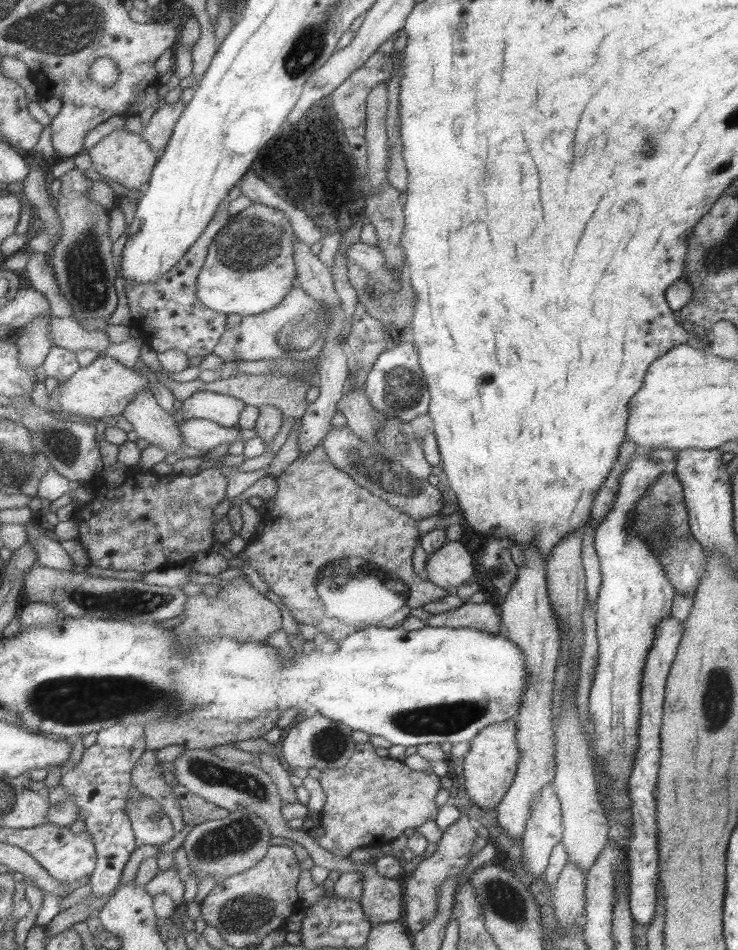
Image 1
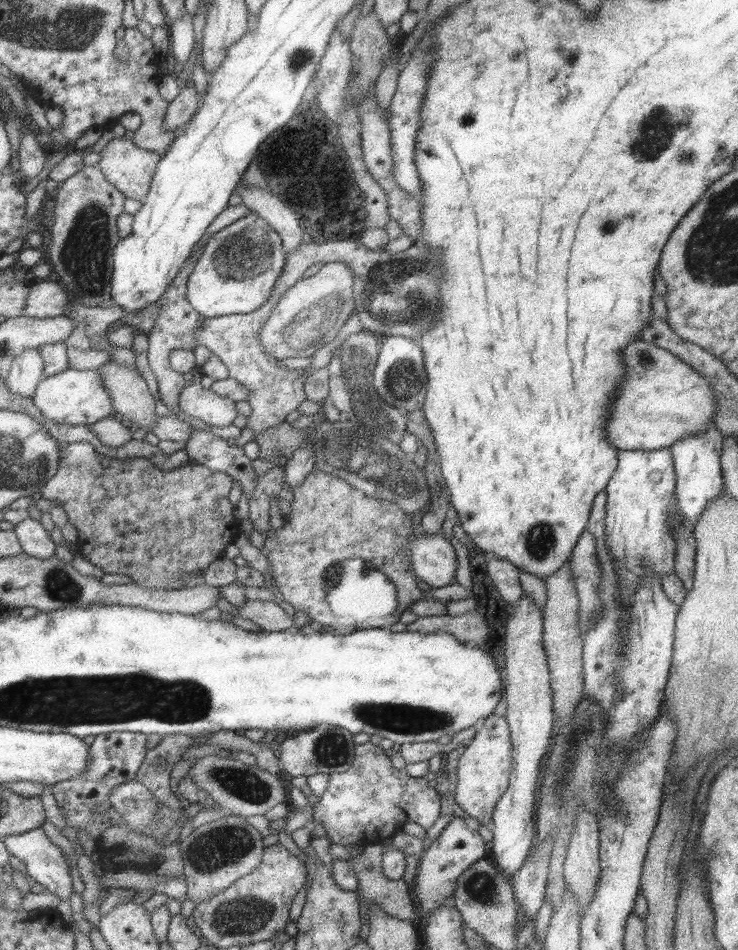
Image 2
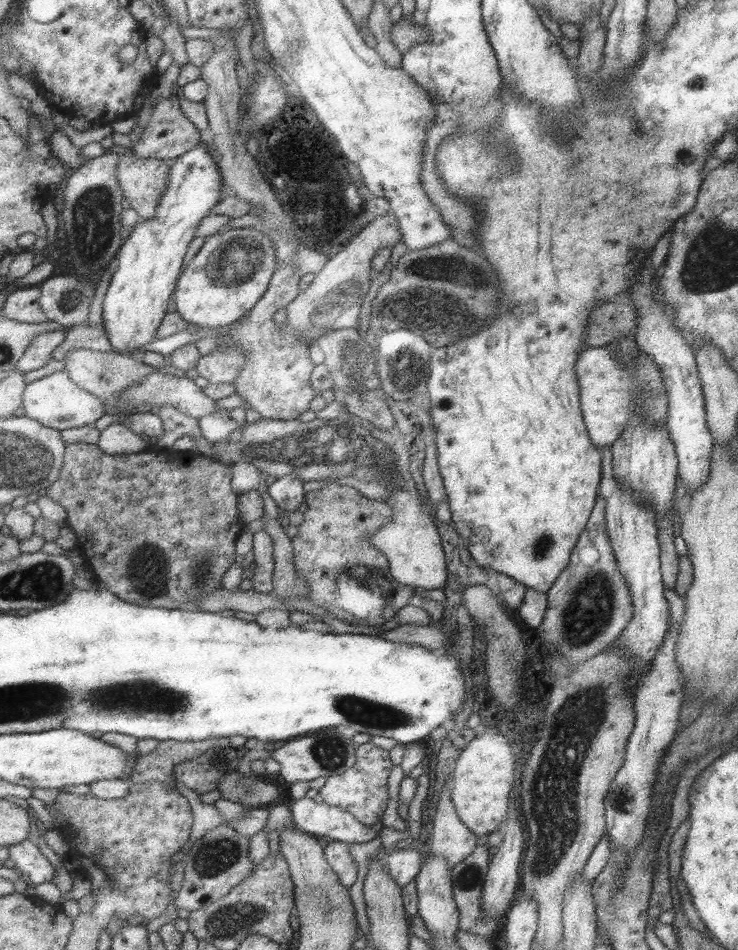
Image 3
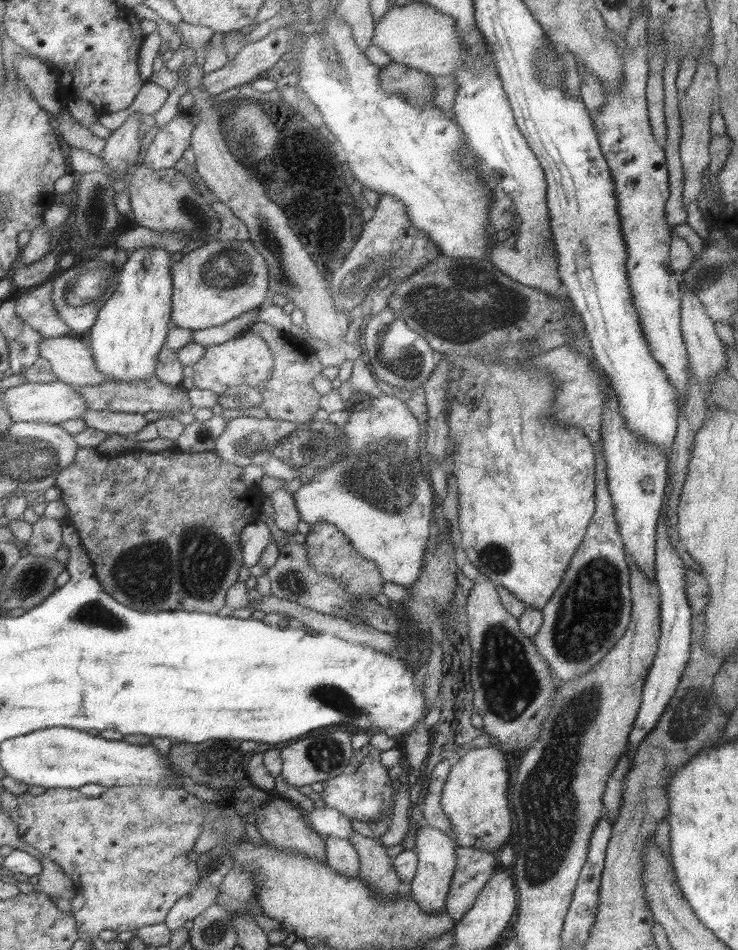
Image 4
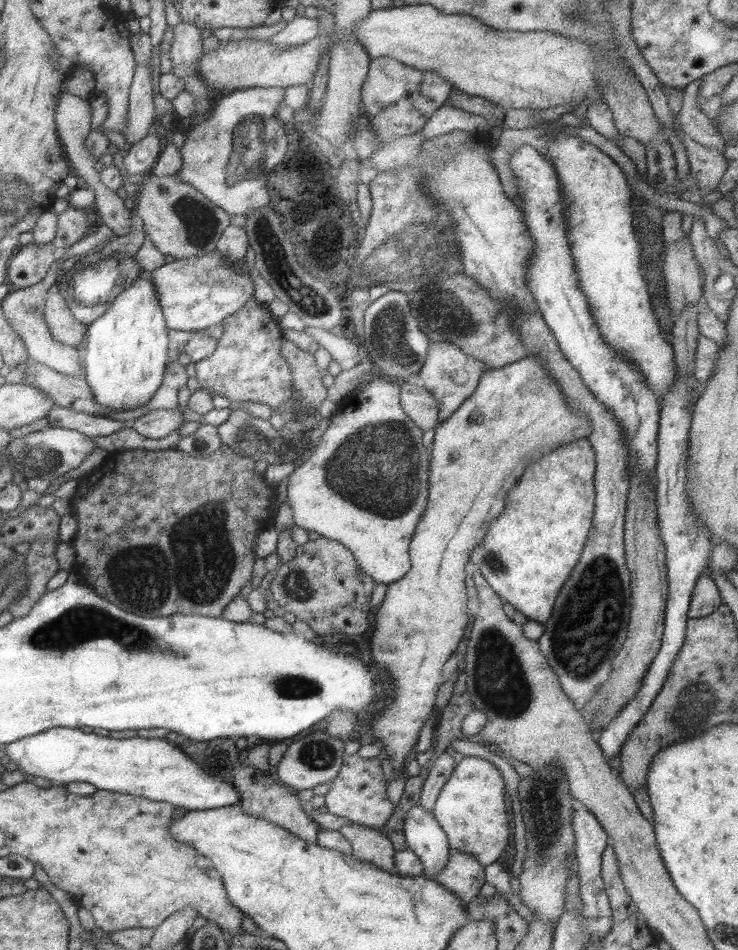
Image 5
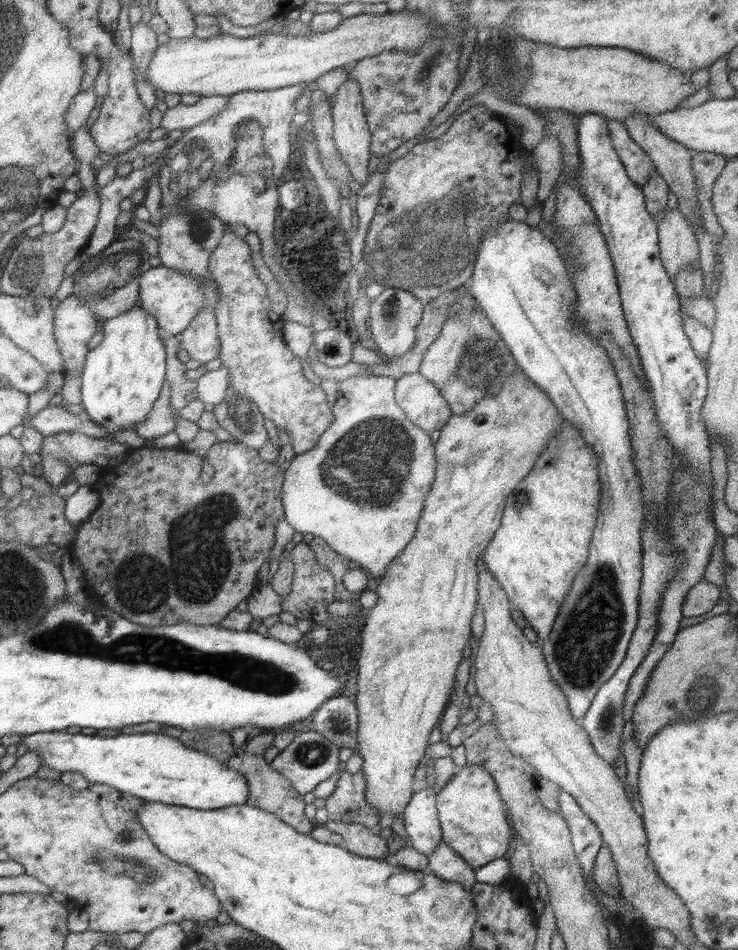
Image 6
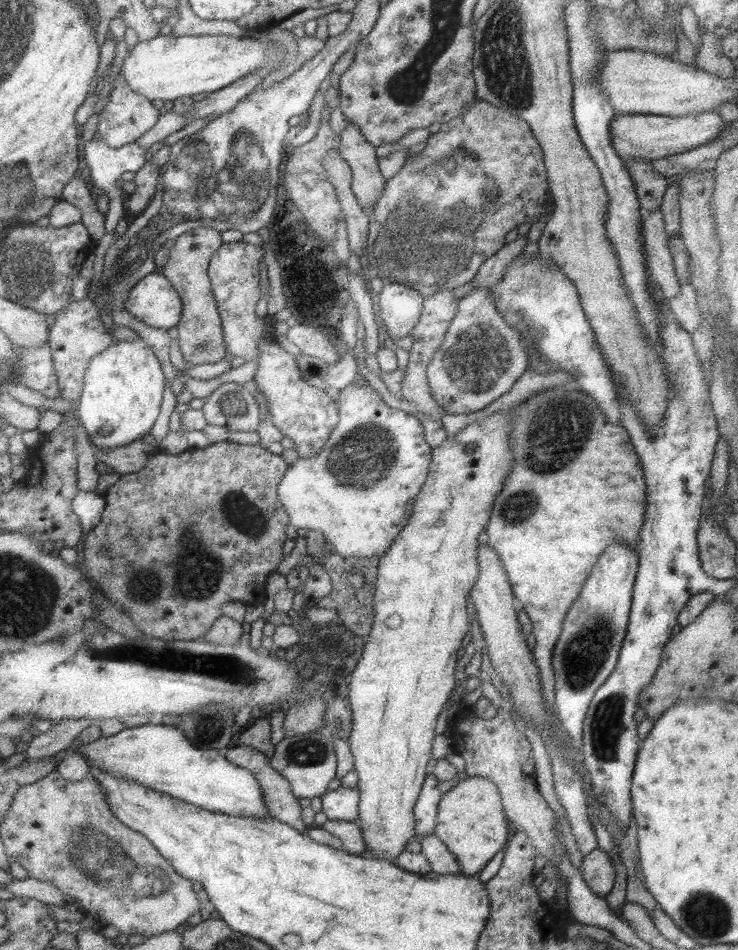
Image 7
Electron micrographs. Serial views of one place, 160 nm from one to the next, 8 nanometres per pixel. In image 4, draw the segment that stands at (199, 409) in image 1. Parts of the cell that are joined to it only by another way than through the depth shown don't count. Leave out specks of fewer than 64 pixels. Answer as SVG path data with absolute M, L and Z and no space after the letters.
M152 376L147 380L134 380L133 382L124 382L121 380L107 380L104 383L91 386L72 385L72 387L87 400L87 409L106 411L106 412L125 412L145 414L149 411L165 412L179 410L182 413L193 413L189 400L187 400L187 390L183 385L178 384L171 388Z

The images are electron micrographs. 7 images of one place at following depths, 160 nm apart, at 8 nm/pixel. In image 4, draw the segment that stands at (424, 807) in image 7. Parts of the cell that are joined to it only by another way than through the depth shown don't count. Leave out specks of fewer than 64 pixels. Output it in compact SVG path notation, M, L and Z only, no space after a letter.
M421 823L421 826L415 830L415 834L413 850L417 851L418 865L415 877L409 884L411 886L409 896L417 901L421 910L426 913L445 911L445 897L456 865L456 846L442 830L431 828L426 823Z

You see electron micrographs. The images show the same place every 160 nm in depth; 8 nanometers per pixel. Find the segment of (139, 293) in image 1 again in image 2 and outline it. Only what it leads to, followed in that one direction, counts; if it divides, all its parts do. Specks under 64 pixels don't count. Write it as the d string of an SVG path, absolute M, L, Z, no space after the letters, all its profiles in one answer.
M202 248L193 253L193 257L187 258L187 262L183 264L183 267L179 270L179 273L175 275L175 279L171 281L171 285L167 287L167 291L161 297L159 301L151 310L159 308L157 312L153 328L148 334L148 348L147 348L147 362L156 378L156 384L158 385L158 398L163 405L173 413L173 415L179 415L178 396L184 387L185 380L183 377L178 376L177 373L170 367L168 363L168 355L175 350L194 350L197 343L195 343L195 330L201 328L201 323L205 317L197 315L197 312L193 311L191 305L187 303L185 299L185 292L187 292L187 278L195 266L195 262L199 260Z

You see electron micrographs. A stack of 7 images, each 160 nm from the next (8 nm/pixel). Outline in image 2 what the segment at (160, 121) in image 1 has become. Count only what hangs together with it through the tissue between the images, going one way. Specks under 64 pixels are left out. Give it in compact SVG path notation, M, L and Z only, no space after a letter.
M183 86L177 96L168 102L164 114L165 129L173 131L177 136L177 131L186 127L189 120L192 120L196 113L200 98L194 87Z

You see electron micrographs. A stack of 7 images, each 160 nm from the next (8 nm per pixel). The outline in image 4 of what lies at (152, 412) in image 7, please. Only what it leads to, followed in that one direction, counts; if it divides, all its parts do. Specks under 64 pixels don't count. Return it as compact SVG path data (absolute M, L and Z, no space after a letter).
M153 246L139 247L129 252L127 262L119 270L117 288L97 312L97 319L89 328L87 344L92 350L96 369L109 381L133 382L134 380L147 380L154 376L157 355L165 343L171 326L171 266L173 262L169 255L164 249Z

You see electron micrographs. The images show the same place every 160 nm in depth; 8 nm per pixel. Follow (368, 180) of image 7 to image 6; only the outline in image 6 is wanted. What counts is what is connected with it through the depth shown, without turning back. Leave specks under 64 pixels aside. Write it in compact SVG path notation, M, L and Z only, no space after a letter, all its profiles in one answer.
M346 78L334 93L332 114L332 139L342 156L341 160L348 166L348 172L355 182L363 184L367 177L367 162L370 157L370 132L365 120L361 95L356 80Z

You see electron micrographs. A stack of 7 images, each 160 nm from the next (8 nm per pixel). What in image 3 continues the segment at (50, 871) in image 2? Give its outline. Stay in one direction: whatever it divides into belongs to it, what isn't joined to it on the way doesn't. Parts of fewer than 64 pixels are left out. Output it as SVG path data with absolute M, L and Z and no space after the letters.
M27 839L21 844L14 844L9 848L10 857L15 868L27 876L34 886L51 882L55 878L55 867L41 854L35 841Z

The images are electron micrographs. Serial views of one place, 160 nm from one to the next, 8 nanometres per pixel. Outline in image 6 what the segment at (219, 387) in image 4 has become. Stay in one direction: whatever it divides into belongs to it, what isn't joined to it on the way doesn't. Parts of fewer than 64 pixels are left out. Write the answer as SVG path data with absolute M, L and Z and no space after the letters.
M229 228L223 233L214 252L209 255L208 272L217 286L217 297L219 297L214 308L220 344L218 358L221 360L220 366L229 369L228 388L255 404L269 426L281 428L291 435L289 443L295 455L307 452L331 425L333 421L331 407L327 404L323 389L317 383L314 384L303 377L301 359L293 355L283 341L283 321L270 308L265 285L259 280L253 268L249 246Z

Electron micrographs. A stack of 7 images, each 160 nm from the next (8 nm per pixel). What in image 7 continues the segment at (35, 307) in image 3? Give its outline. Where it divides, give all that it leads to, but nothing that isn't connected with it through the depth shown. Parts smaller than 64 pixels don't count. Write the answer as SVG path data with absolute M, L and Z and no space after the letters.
M87 296L81 301L73 301L59 313L52 326L51 352L53 352L56 362L58 381L61 385L62 400L64 401L73 400L75 402L75 400L80 400L84 391L90 360L103 353L103 351L107 351L113 345L113 342L117 342L100 322L100 315L97 312L99 309L100 305L91 296Z

